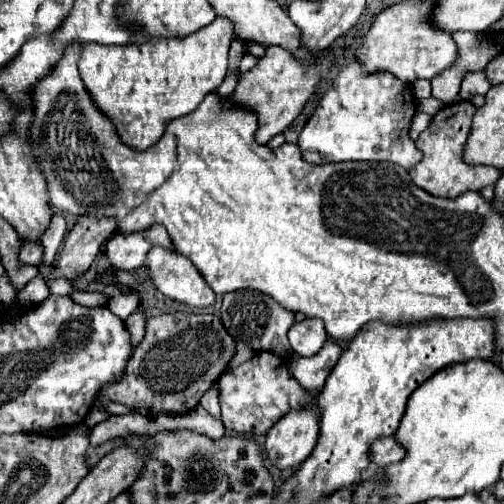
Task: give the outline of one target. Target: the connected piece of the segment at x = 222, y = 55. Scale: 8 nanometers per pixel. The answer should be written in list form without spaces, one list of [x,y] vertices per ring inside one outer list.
[[[215,17],[215,21],[205,29],[199,29],[189,37],[177,37],[177,41],[141,41],[141,45],[89,43],[81,51],[79,73],[95,105],[113,119],[121,139],[135,149],[147,149],[159,141],[165,123],[169,119],[195,111],[197,105],[203,101],[203,97],[221,85],[229,69],[231,41],[233,41],[233,21]]]

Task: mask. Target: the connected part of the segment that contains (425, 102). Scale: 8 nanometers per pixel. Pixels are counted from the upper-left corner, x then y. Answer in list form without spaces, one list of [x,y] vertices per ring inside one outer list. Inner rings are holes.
[[[435,97],[421,99],[421,101],[419,101],[419,105],[417,105],[417,109],[419,109],[419,111],[429,113],[429,115],[435,115],[435,113],[437,113],[441,107],[443,107],[443,103],[441,103],[439,99],[435,99]]]

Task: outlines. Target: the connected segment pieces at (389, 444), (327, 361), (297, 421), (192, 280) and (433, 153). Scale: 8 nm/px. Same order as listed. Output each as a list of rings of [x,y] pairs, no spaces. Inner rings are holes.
[[[393,435],[377,439],[369,451],[369,457],[377,467],[387,467],[391,463],[397,463],[403,459],[403,455],[405,455],[405,449],[403,449],[403,445],[397,443],[397,439]]]
[[[329,339],[321,347],[321,351],[315,353],[315,357],[293,355],[291,361],[289,361],[289,371],[301,383],[303,389],[317,393],[325,385],[325,379],[329,377],[329,373],[331,373],[333,365],[337,363],[341,351],[343,349],[335,341]]]
[[[315,409],[293,411],[281,417],[267,433],[265,455],[279,469],[301,465],[315,449],[319,421]]]
[[[153,247],[147,255],[145,271],[147,271],[147,279],[169,299],[175,299],[179,303],[185,303],[189,307],[199,307],[199,309],[211,307],[215,303],[215,293],[213,293],[213,289],[209,289],[205,279],[197,271],[197,267],[187,257],[179,255],[177,251],[169,251],[169,249],[163,249],[163,247]]]
[[[459,101],[453,105],[445,105],[433,119],[431,125],[419,135],[415,141],[423,153],[423,161],[409,171],[413,183],[435,197],[457,197],[463,191],[481,191],[485,185],[495,185],[501,171],[491,165],[471,165],[465,163],[463,151],[465,141],[469,137],[473,115],[477,107],[471,101]]]

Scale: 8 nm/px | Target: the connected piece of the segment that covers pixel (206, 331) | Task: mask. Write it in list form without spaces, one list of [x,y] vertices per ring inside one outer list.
[[[187,311],[157,315],[147,321],[145,337],[135,347],[133,357],[137,357],[137,373],[131,371],[121,381],[105,385],[99,397],[123,403],[135,413],[149,415],[151,419],[159,413],[185,415],[199,405],[201,395],[219,379],[233,353],[235,343],[219,317]]]

